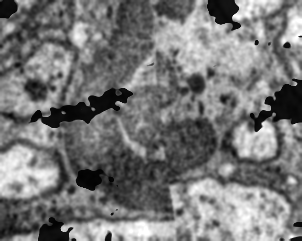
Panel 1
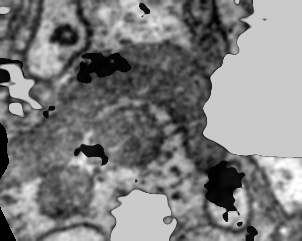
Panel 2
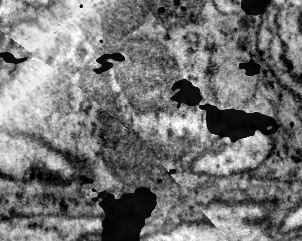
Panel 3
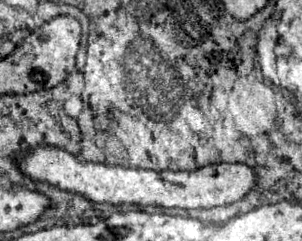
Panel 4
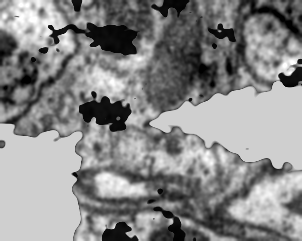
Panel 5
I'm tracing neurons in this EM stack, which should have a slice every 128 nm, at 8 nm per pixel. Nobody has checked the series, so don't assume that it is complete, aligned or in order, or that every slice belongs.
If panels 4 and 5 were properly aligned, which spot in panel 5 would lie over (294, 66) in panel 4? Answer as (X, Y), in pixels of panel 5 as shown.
(24, 61)

